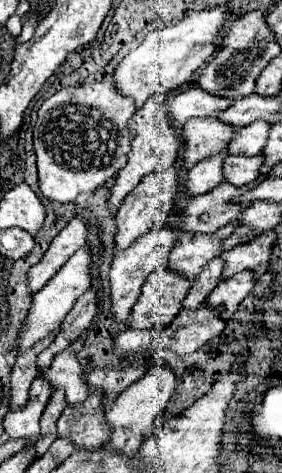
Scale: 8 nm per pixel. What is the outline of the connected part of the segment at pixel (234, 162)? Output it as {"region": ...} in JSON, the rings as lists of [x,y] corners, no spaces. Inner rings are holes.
{"region":[[[229,156],[229,160],[225,160],[225,180],[233,186],[245,186],[261,176],[261,166],[263,156]]]}

